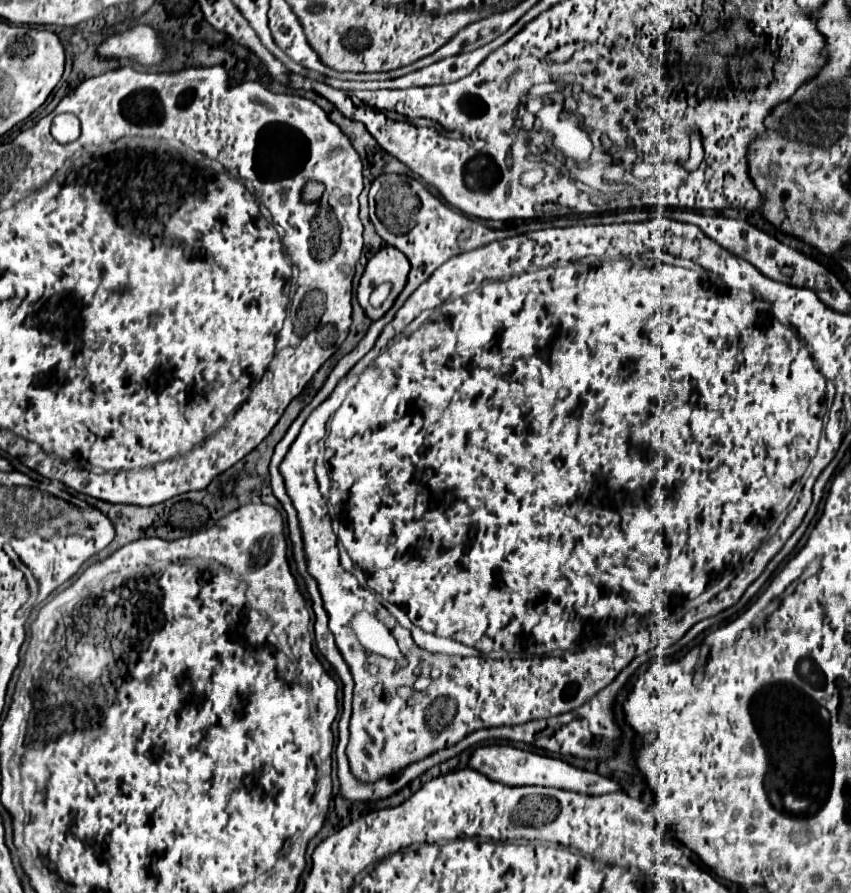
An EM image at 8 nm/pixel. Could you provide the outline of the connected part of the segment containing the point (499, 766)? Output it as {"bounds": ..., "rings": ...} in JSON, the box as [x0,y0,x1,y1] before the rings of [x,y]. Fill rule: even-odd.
{"bounds":[470,744,622,796],"rings":[[[498,744],[480,746],[480,748],[476,748],[476,752],[470,758],[470,768],[484,774],[486,778],[490,778],[494,782],[502,782],[506,786],[530,786],[530,784],[554,786],[554,788],[562,788],[562,790],[574,790],[578,794],[588,794],[588,796],[602,796],[602,794],[612,794],[612,792],[622,790],[618,782],[604,778],[596,772],[580,770],[580,768],[574,768],[558,758],[524,752],[514,746],[498,746]]]}

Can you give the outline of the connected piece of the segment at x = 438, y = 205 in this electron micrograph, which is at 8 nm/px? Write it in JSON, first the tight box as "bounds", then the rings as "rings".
{"bounds":[302,174,504,416],"rings":[[[382,174],[378,176],[374,182],[372,182],[372,188],[370,188],[370,194],[368,194],[368,202],[370,202],[370,220],[378,232],[380,238],[384,238],[386,244],[390,246],[396,246],[398,250],[402,250],[406,254],[406,258],[410,260],[410,274],[408,274],[408,284],[404,286],[404,290],[400,292],[400,296],[396,298],[394,306],[380,318],[376,320],[366,336],[358,342],[358,346],[348,352],[344,358],[338,360],[338,364],[332,368],[330,376],[326,378],[324,386],[320,388],[320,392],[314,396],[312,404],[306,406],[306,410],[302,410],[306,416],[310,414],[310,410],[314,410],[320,402],[324,402],[328,398],[328,394],[336,388],[338,380],[374,346],[378,334],[382,332],[382,328],[394,318],[396,310],[406,302],[406,298],[424,282],[428,280],[428,276],[446,260],[450,260],[452,256],[458,256],[458,254],[464,254],[464,252],[470,252],[470,250],[476,250],[476,248],[482,248],[484,244],[490,244],[492,240],[500,240],[504,238],[504,232],[502,230],[490,230],[454,210],[450,210],[448,206],[444,206],[438,198],[434,198],[420,182],[416,180],[410,180],[410,176],[404,176],[404,174]]]}

